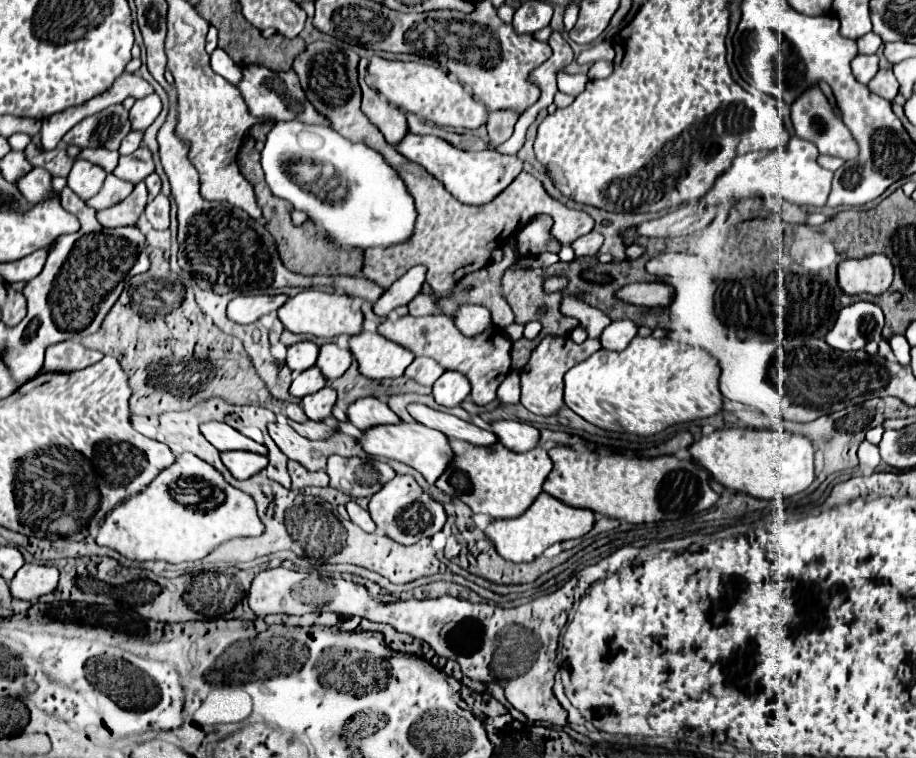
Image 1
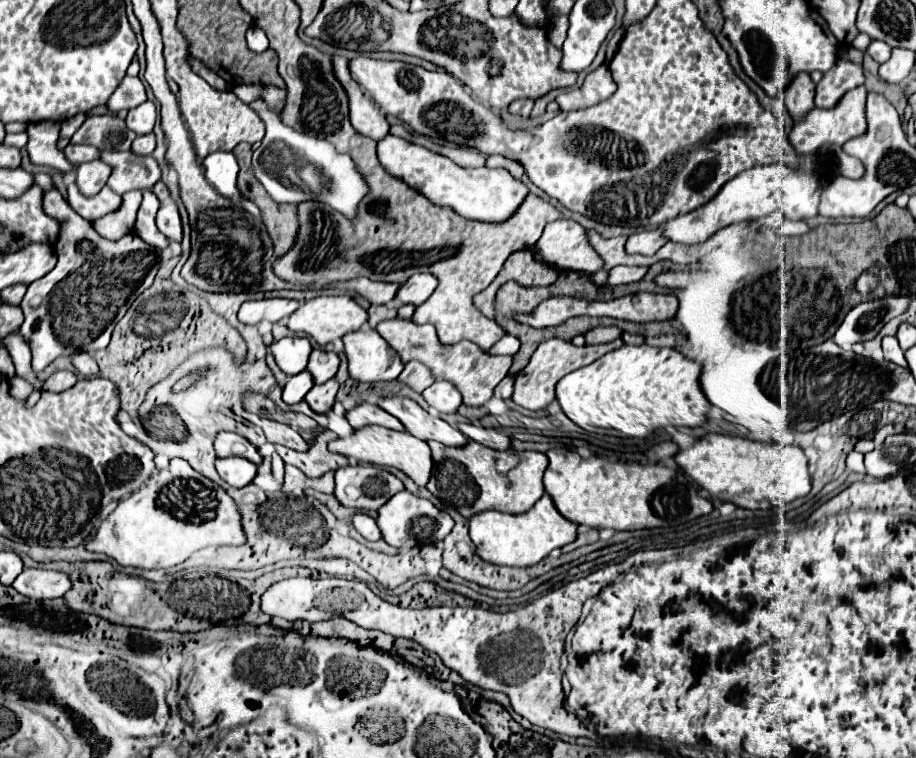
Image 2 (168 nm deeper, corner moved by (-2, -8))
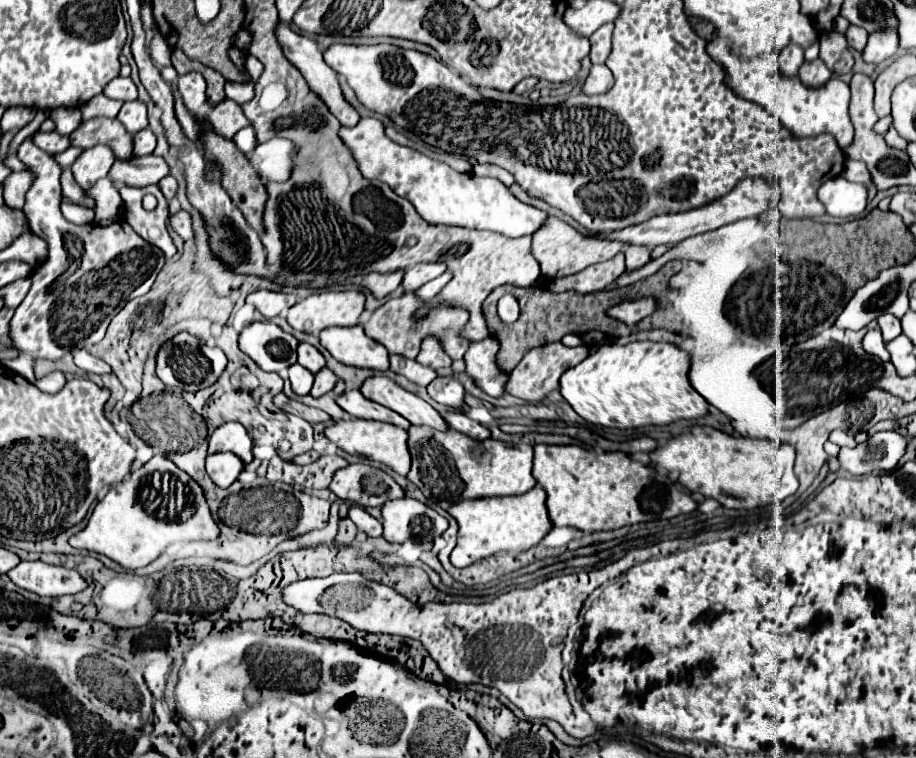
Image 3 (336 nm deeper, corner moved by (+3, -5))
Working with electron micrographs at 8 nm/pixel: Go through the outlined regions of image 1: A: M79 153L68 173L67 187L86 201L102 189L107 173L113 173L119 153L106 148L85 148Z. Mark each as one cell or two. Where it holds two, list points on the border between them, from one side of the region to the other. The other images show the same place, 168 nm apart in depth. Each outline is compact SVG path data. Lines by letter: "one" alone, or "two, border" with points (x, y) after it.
A: two, border (76, 158), (88, 159), (107, 172)

